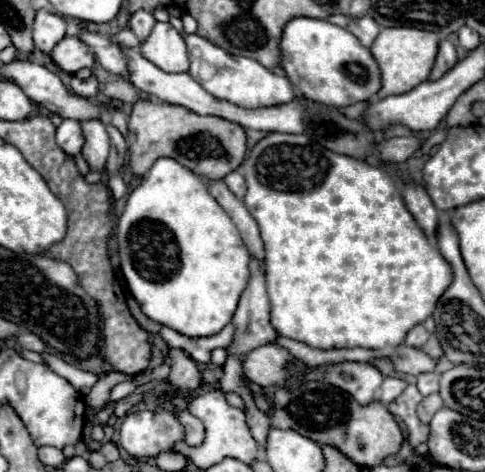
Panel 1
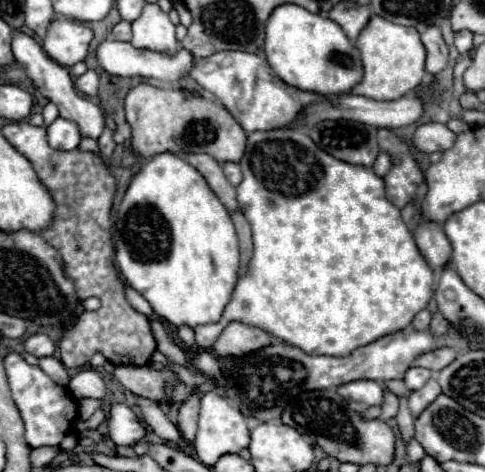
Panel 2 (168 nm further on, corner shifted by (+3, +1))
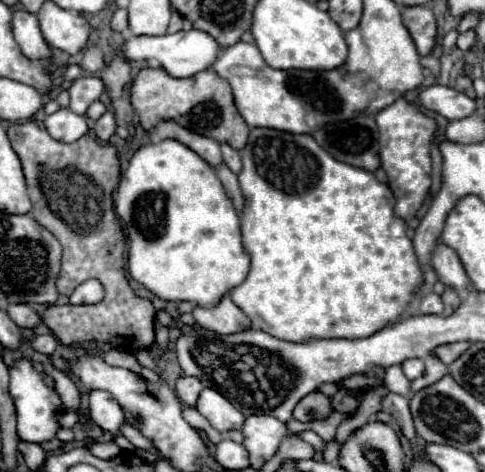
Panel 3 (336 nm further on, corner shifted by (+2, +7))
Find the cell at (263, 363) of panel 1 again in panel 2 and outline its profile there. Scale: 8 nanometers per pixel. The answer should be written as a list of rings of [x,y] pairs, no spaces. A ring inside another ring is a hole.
[[[231,321],[223,333],[217,339],[217,355],[227,357],[227,355],[249,355],[251,351],[259,351],[263,347],[271,345],[271,337],[267,331],[249,327],[239,321]]]

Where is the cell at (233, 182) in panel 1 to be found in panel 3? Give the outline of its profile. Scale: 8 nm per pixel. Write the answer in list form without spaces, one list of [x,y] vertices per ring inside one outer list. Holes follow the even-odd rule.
[[[228,143],[222,145],[222,157],[224,157],[224,163],[234,171],[234,173],[240,173],[242,169],[242,161],[240,161],[240,153],[236,149],[232,149]]]

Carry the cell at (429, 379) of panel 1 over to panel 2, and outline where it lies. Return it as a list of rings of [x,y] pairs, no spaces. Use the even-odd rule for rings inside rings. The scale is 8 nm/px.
[[[411,367],[405,375],[405,385],[411,389],[411,391],[417,391],[419,387],[423,387],[423,383],[427,383],[427,379],[431,379],[431,371],[427,369],[419,369],[419,367]]]

